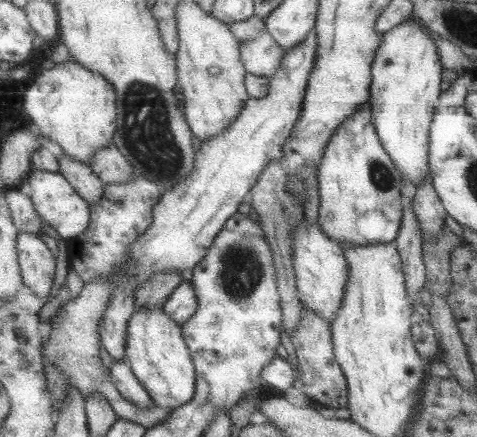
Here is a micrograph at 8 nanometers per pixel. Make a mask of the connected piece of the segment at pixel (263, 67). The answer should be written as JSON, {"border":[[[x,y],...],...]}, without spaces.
{"border":[[[265,30],[241,45],[241,60],[247,73],[270,78],[280,68],[285,50]]]}

